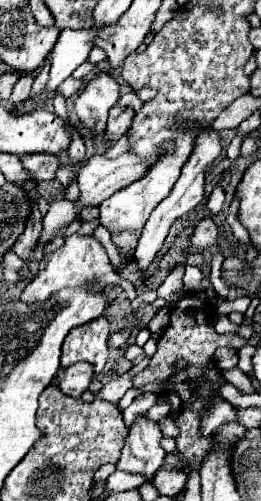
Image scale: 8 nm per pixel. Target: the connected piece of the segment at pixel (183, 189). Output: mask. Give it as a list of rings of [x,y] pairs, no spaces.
[[[204,129],[202,133],[198,133],[194,151],[192,151],[188,163],[182,167],[180,179],[176,181],[172,193],[152,211],[152,215],[150,215],[150,219],[146,221],[146,227],[144,227],[144,231],[142,231],[140,239],[138,239],[138,247],[136,247],[134,257],[136,257],[136,261],[140,263],[142,269],[146,269],[148,263],[156,257],[158,249],[162,247],[162,243],[164,243],[164,239],[166,239],[166,235],[168,235],[170,225],[172,225],[178,217],[182,217],[184,213],[188,213],[190,209],[194,209],[194,207],[200,203],[200,199],[202,199],[202,195],[204,195],[206,169],[218,159],[218,155],[220,155],[220,151],[222,151],[222,143],[220,143],[220,141],[222,141],[222,135],[220,135],[218,129]]]

